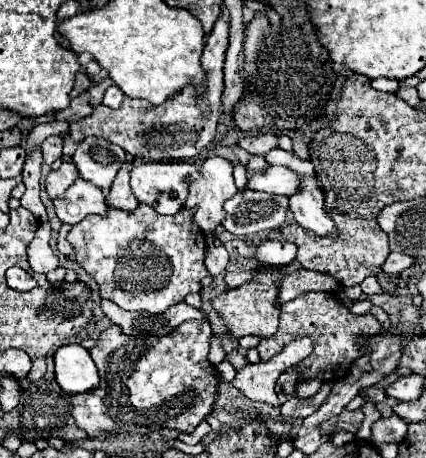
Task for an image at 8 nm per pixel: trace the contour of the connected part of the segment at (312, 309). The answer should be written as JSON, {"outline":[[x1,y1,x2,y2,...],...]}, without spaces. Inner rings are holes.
{"outline":[[304,293,302,297,296,297,294,301,284,303,280,311,282,313,280,313,278,331,268,339,260,339,258,353,260,353,262,361,270,361,294,339,312,337,312,341,314,341,314,349,312,349,310,357,306,357,306,361,298,363,294,369,284,371,278,377,278,385,282,387,282,391,286,395,296,393,296,385,302,381,320,379,326,383,334,383,334,381,344,379,346,373,350,371,350,365,358,357,362,357,362,353,366,353,366,349,360,347,360,339,372,337,372,335,380,333,380,329,382,329,382,325,370,313,352,315,346,309,346,305,338,299,336,293]]}

